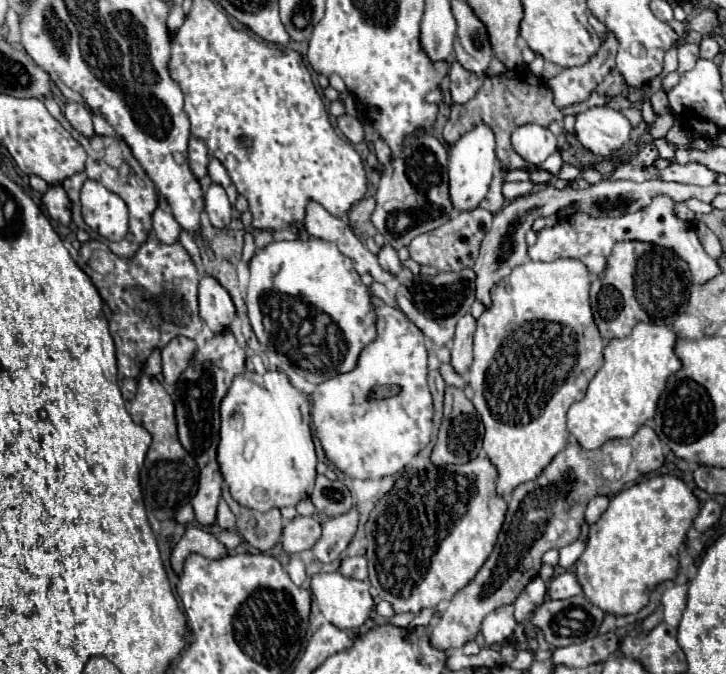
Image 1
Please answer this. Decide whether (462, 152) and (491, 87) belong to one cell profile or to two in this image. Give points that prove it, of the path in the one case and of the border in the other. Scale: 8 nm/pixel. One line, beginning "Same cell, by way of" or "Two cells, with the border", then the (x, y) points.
Two cells, with the border (449, 147), (454, 147), (454, 144), (464, 134), (470, 132), (478, 124), (484, 123), (492, 129), (495, 136), (498, 168)

